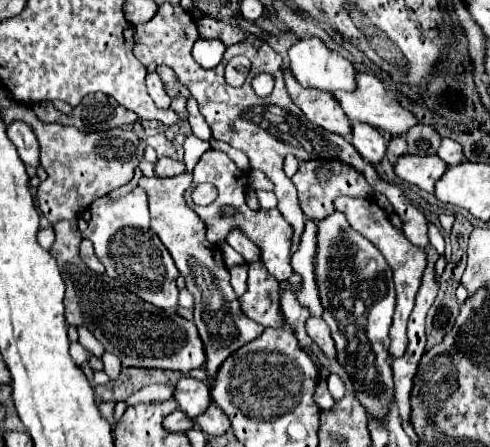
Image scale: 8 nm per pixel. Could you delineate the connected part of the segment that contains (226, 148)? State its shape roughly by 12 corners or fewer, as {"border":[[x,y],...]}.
{"border":[[211,139],[211,149],[223,151],[239,169],[249,171],[249,161],[231,145]]}

